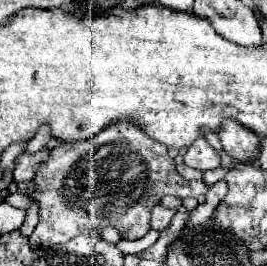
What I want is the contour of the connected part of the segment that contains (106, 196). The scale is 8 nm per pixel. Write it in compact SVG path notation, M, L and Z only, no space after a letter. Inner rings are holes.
M116 123L100 135L74 145L54 147L34 175L30 199L40 207L40 221L30 235L30 245L50 247L66 243L90 229L116 227L122 239L140 239L150 231L150 209L164 197L202 197L208 191L204 181L186 181L168 157L168 149L152 141L130 123Z

